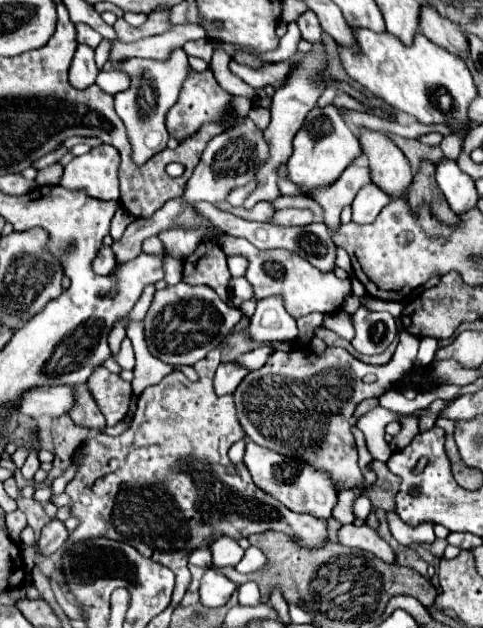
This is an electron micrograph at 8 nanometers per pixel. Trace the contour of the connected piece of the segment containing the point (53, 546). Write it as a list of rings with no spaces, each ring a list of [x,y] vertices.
[[[52,519],[42,529],[42,535],[40,535],[40,539],[38,539],[36,545],[22,545],[20,553],[22,553],[22,559],[26,563],[26,569],[32,571],[36,555],[46,555],[46,557],[54,555],[58,549],[62,549],[62,545],[66,543],[66,539],[68,539],[68,531],[66,531],[64,523],[58,521],[58,519]]]

